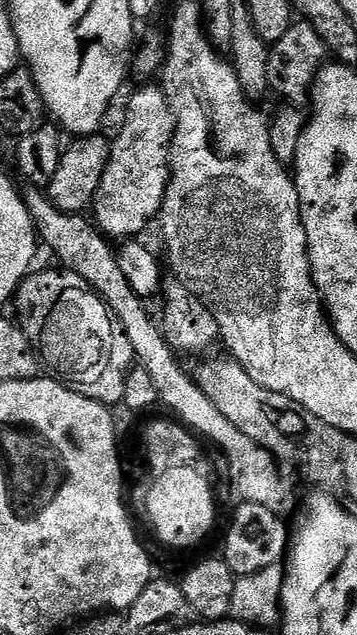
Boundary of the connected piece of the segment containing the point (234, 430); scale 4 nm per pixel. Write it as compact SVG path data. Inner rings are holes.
M25 187L22 195L32 225L36 227L39 243L43 247L45 244L61 260L60 264L65 269L80 275L85 285L113 311L118 322L125 328L135 363L144 368L146 374L150 374L150 382L159 403L164 403L183 427L195 435L197 432L198 435L205 436L210 443L220 447L221 454L228 459L228 472L232 475L232 484L236 487L237 494L241 496L239 499L246 504L266 506L277 514L284 514L287 508L294 507L296 496L292 493L291 486L284 481L285 473L277 460L265 448L258 446L254 438L246 438L246 434L242 434L238 426L234 426L234 422L230 422L230 418L226 418L226 414L222 414L222 410L218 410L218 406L214 406L214 402L210 402L210 398L202 394L195 379L189 373L188 376L184 373L183 366L176 361L179 360L177 353L166 342L161 325L152 321L152 316L144 305L147 303L134 291L130 282L126 282L117 249L111 248L113 245L104 233L87 215L58 210L58 206L54 206L43 188Z

